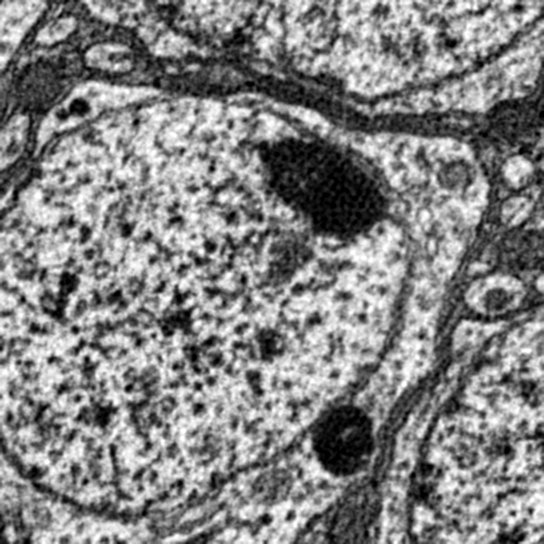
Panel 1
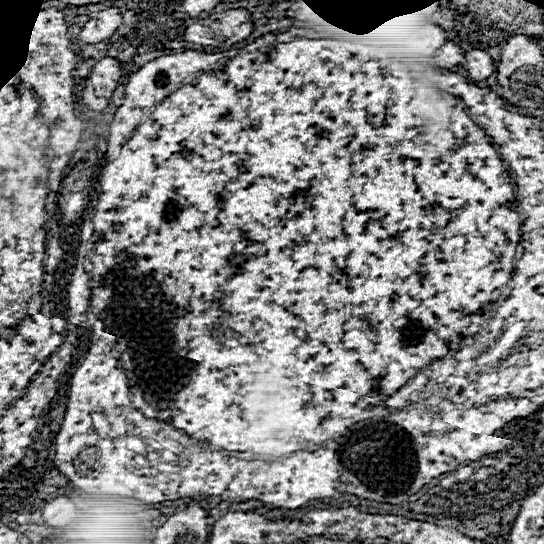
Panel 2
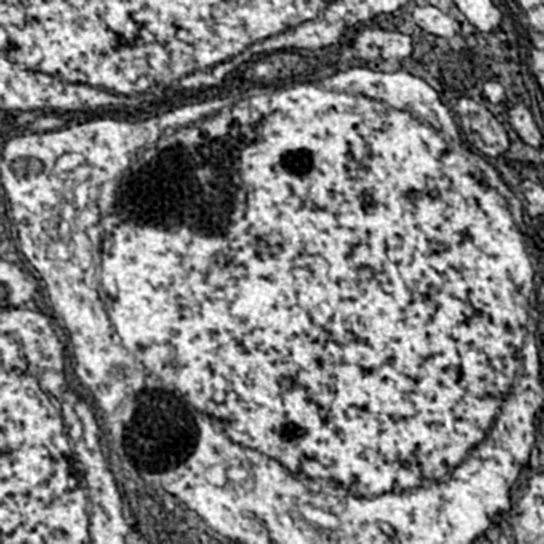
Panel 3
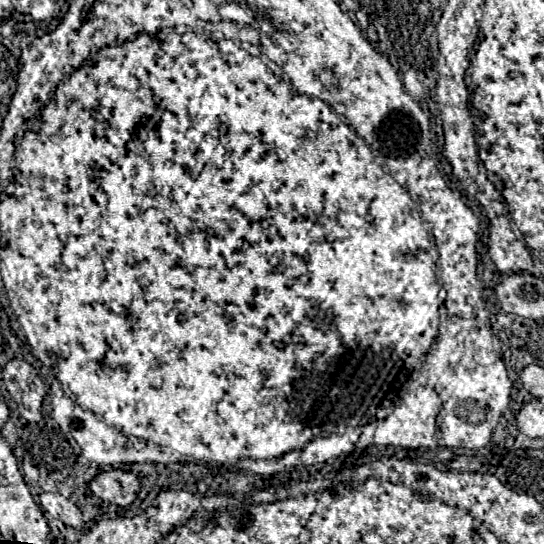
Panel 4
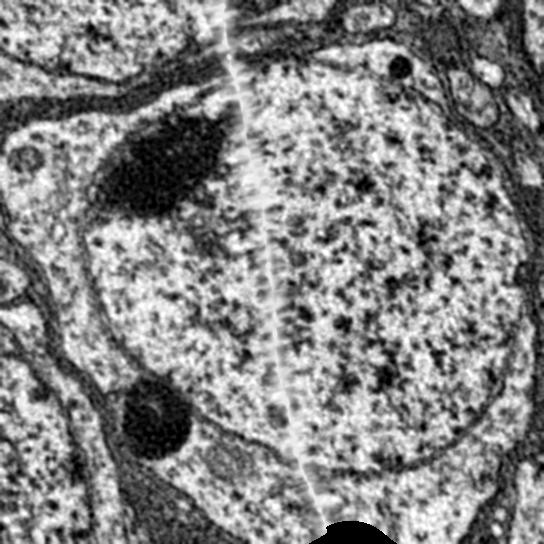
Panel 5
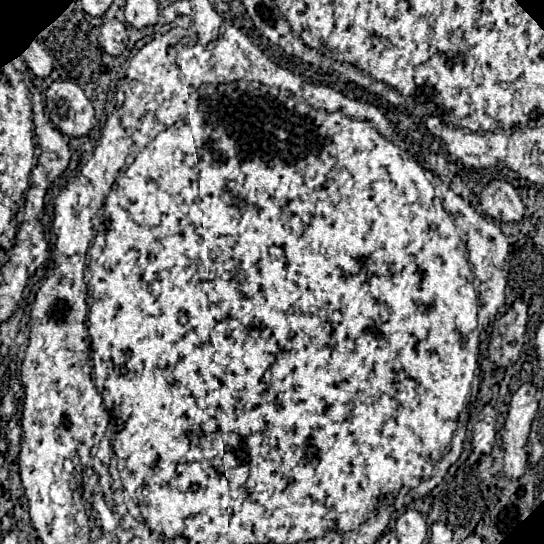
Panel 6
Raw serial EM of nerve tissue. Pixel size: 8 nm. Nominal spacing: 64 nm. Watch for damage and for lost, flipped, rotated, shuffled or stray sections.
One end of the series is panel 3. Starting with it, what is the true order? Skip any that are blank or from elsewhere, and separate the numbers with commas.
3, 2, 5, 1, 4, 6

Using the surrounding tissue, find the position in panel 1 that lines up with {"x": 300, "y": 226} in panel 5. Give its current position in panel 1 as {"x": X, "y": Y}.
{"x": 186, "y": 264}

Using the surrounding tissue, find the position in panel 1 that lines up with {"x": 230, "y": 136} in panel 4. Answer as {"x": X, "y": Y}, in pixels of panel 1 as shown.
{"x": 180, "y": 418}

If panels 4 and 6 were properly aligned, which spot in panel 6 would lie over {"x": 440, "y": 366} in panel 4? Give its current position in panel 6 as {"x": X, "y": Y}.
{"x": 179, "y": 109}

